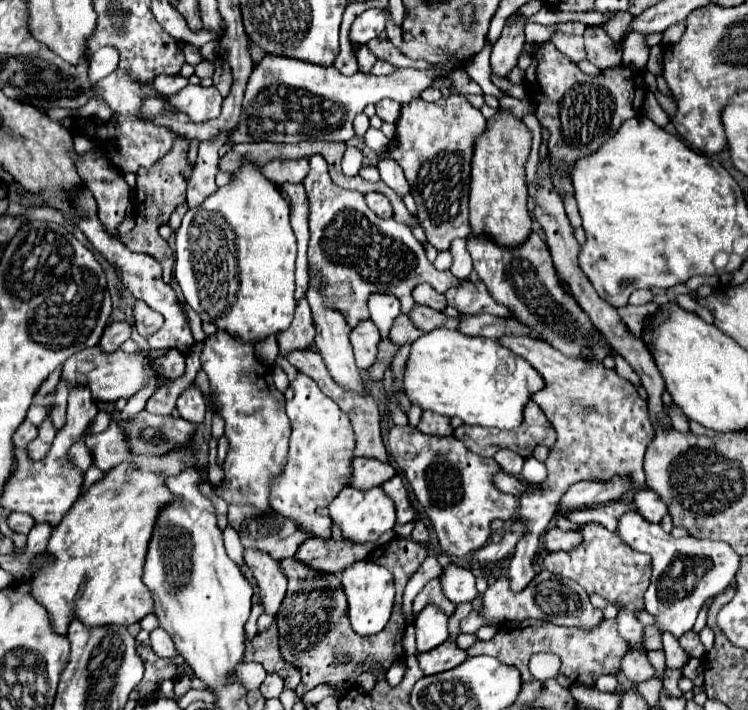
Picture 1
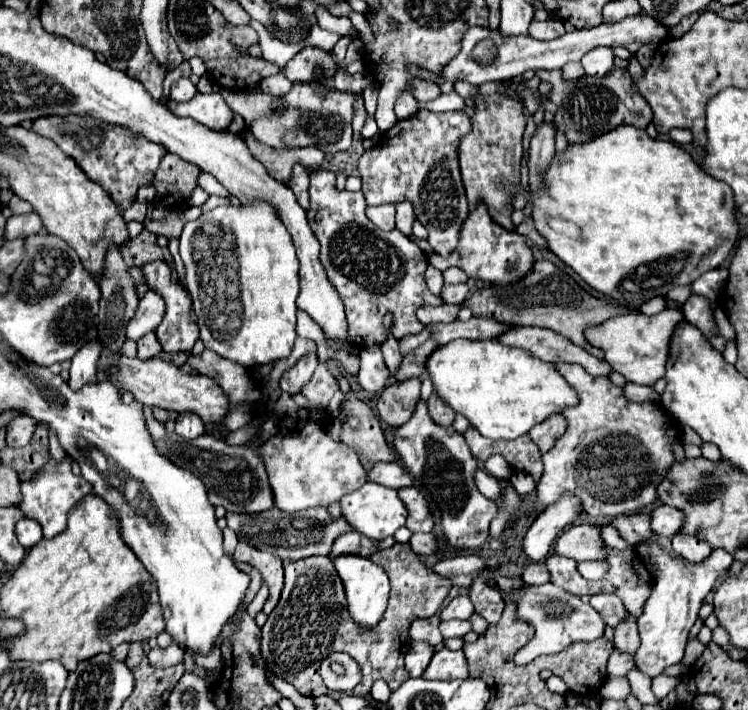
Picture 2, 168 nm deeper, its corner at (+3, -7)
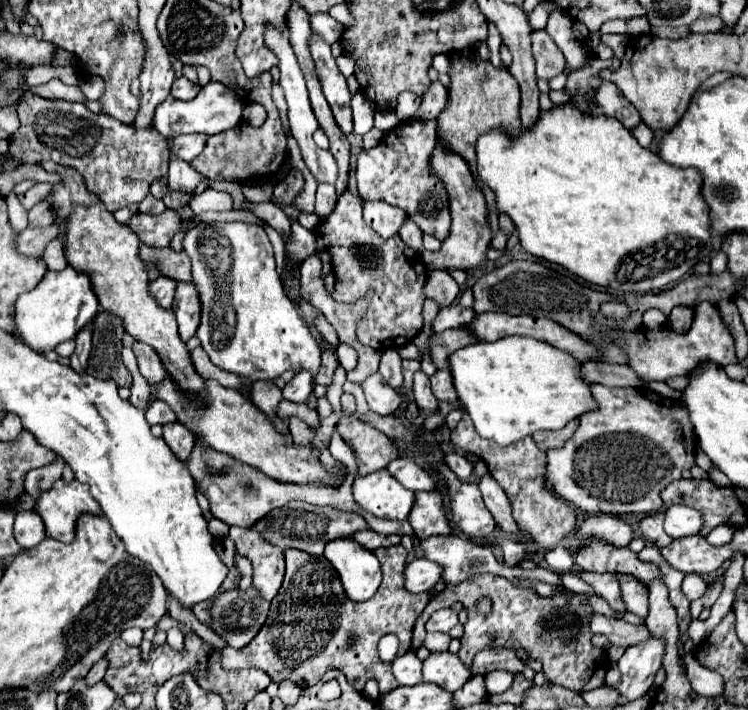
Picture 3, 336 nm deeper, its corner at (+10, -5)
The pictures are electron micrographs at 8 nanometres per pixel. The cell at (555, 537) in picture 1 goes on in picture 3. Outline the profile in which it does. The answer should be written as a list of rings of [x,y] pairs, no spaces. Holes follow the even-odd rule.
[[[600,513],[600,515],[590,515],[584,519],[584,523],[580,525],[580,529],[570,541],[570,549],[578,551],[582,541],[588,537],[606,539],[606,541],[612,541],[612,545],[616,547],[626,547],[634,539],[634,531],[624,519],[616,515]]]

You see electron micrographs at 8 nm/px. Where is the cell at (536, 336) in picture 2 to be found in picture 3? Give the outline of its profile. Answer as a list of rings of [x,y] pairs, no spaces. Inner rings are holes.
[[[584,361],[582,375],[590,383],[604,387],[644,387],[646,381],[640,379],[628,365],[612,365],[602,361]]]

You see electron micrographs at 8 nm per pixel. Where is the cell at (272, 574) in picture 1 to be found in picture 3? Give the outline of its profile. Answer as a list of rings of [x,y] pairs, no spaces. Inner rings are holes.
[[[230,527],[230,539],[234,541],[236,551],[252,561],[254,587],[264,595],[264,599],[272,599],[284,579],[284,551],[268,543],[254,529]]]

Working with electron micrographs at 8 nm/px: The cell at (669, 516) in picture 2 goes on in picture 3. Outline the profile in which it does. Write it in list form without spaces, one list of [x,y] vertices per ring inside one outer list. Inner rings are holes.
[[[676,505],[676,507],[666,509],[664,531],[670,537],[676,539],[676,537],[698,535],[702,527],[704,527],[704,517],[700,515],[700,511],[696,511],[692,507],[684,507],[684,505]]]

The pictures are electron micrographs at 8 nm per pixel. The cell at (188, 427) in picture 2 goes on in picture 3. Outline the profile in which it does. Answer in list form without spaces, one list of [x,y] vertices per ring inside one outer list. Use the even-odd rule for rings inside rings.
[[[178,421],[166,423],[162,439],[172,449],[176,459],[180,459],[180,461],[188,461],[190,459],[190,453],[194,449],[194,435],[192,435],[192,431],[188,427],[184,427]]]

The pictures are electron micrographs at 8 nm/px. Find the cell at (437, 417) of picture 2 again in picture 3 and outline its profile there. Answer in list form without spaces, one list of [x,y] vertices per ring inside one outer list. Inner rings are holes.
[[[444,369],[444,371],[436,371],[432,377],[432,391],[436,395],[438,401],[456,401],[458,399],[458,393],[454,389],[454,383],[452,383],[452,373],[450,369]]]

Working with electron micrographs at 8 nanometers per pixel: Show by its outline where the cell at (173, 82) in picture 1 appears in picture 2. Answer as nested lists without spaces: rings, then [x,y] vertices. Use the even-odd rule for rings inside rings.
[[[179,79],[171,85],[171,93],[169,99],[173,101],[187,101],[197,93],[197,87],[191,83],[191,79]]]

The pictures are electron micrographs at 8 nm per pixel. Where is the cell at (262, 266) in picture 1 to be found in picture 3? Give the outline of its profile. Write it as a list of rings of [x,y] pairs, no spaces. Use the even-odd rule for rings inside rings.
[[[200,223],[188,231],[184,251],[192,259],[192,277],[202,301],[202,323],[196,335],[216,367],[248,377],[252,383],[274,381],[290,369],[294,373],[318,373],[320,339],[312,335],[288,299],[276,273],[272,245],[262,227]]]

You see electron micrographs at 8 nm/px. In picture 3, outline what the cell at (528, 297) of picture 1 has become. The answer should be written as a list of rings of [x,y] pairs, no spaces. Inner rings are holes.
[[[438,139],[438,145],[436,145],[432,159],[430,159],[430,171],[432,171],[432,175],[436,175],[444,183],[444,189],[446,189],[448,201],[450,201],[452,225],[450,225],[448,239],[442,243],[442,249],[438,253],[424,251],[421,254],[422,261],[424,260],[431,270],[446,269],[446,267],[474,269],[486,261],[484,251],[490,247],[490,239],[492,239],[490,227],[486,221],[488,209],[486,209],[484,195],[478,189],[474,189],[474,181],[472,181],[472,173],[468,169],[468,163],[458,153],[452,153],[440,139]]]

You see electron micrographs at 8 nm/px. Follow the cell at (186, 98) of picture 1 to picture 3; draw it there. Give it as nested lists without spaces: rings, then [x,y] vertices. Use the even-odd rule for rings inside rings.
[[[210,81],[206,87],[202,87],[198,97],[192,101],[180,101],[180,99],[170,95],[164,103],[160,103],[156,109],[154,127],[164,137],[178,137],[182,133],[216,135],[216,133],[222,133],[222,131],[236,127],[240,117],[242,117],[242,109],[244,109],[244,103],[236,95],[236,89],[230,89],[230,87],[216,83],[216,81]]]

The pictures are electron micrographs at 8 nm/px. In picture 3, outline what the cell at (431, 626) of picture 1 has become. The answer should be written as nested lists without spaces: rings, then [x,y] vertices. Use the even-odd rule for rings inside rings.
[[[408,651],[392,663],[392,673],[400,685],[422,683],[422,661],[412,651]]]

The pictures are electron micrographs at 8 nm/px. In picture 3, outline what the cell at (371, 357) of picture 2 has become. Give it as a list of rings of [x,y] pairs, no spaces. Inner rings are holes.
[[[380,373],[370,375],[364,383],[362,383],[368,407],[372,413],[388,417],[394,415],[404,403],[406,397],[398,391],[394,391],[392,387],[388,387],[388,383],[384,383],[384,379],[380,379]]]

